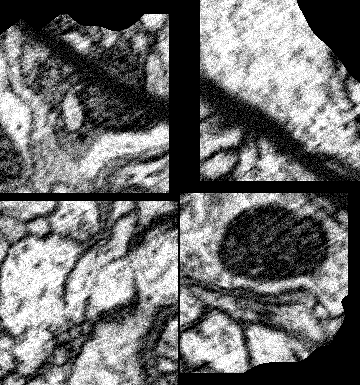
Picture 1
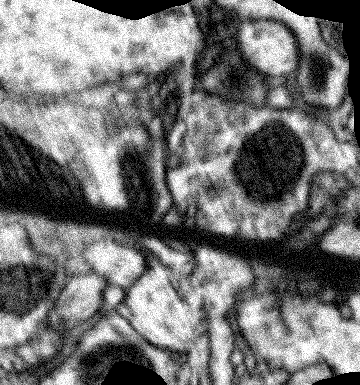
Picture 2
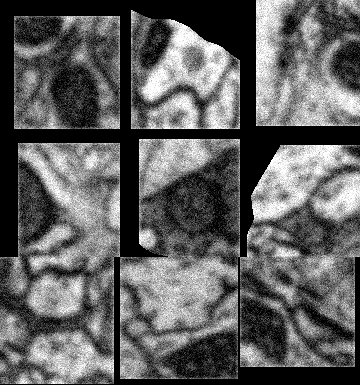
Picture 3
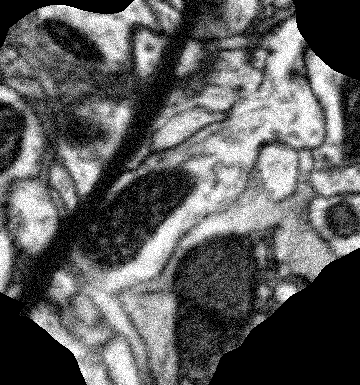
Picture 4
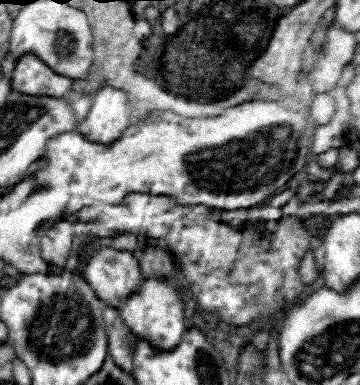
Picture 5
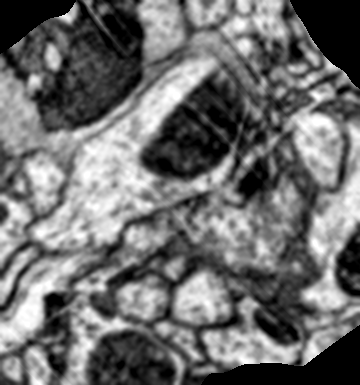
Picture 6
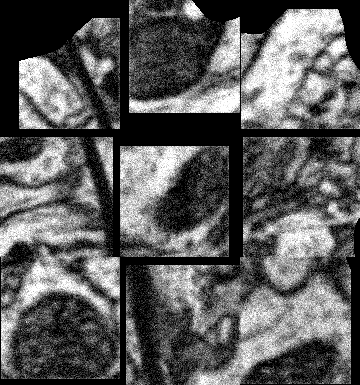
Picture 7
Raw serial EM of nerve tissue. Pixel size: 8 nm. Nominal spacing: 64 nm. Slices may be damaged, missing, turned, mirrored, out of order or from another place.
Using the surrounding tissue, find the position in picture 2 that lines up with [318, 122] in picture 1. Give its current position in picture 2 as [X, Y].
[173, 46]

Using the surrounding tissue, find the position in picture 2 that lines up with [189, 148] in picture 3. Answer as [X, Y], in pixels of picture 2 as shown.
[51, 137]

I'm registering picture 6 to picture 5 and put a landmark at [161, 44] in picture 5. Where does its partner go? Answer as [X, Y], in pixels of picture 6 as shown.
[59, 89]

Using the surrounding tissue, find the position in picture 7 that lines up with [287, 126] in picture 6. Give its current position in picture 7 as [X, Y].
[285, 229]

